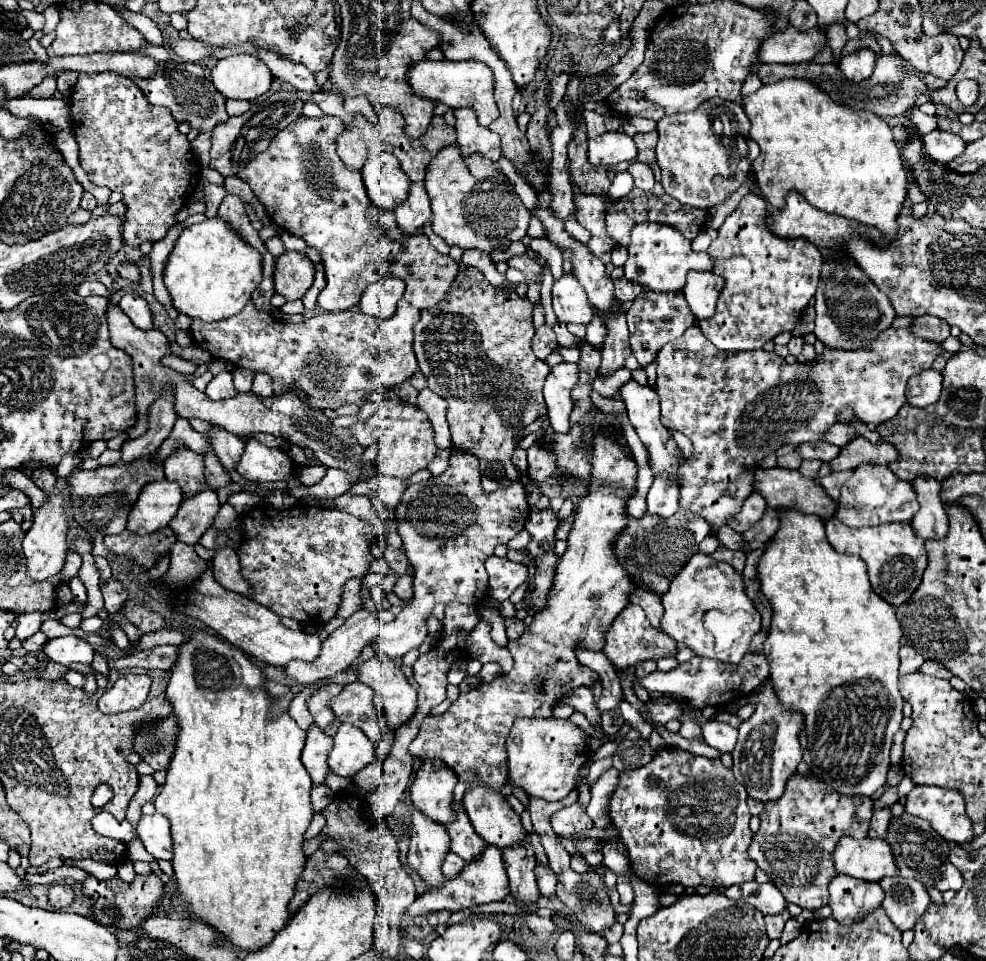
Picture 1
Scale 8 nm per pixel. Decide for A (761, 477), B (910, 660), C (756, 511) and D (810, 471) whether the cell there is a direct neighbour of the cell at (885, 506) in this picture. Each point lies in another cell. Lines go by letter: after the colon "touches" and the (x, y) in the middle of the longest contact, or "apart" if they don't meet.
A: touches (838, 508)
B: apart
C: apart
D: apart

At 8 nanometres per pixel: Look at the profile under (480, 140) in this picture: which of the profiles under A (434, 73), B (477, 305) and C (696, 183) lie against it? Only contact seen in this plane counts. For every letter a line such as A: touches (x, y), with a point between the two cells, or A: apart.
A: touches (476, 115)
B: apart
C: apart

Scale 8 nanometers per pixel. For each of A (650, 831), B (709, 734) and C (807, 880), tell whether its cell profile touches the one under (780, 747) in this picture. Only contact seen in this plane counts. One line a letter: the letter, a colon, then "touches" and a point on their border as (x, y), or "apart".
A: touches (739, 782)
B: touches (735, 741)
C: touches (784, 789)

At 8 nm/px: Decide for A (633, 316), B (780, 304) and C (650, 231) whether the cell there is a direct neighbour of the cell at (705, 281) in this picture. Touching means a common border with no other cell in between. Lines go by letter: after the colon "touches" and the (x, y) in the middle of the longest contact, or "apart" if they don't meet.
A: touches (688, 307)
B: touches (716, 298)
C: touches (691, 271)

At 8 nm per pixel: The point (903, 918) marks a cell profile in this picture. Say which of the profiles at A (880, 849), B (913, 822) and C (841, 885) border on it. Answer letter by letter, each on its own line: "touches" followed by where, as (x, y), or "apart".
A: touches (888, 876)
B: touches (912, 878)
C: touches (883, 893)

